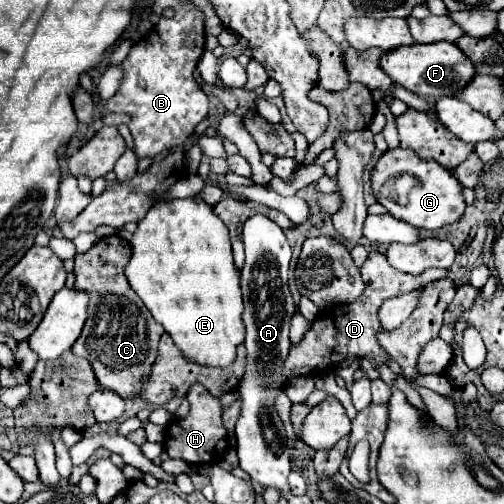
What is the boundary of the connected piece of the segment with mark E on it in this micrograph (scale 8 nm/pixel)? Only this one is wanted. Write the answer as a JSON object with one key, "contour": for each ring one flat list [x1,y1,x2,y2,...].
{"contour":[[189,197,189,199,171,199,171,201,157,201,145,215,143,221,137,223,137,231,133,233,131,239,131,261,125,267,125,275,129,279,129,285,133,287,133,291,141,297,141,301,145,303,145,307,151,311,151,315,155,317,155,321,159,321,165,331,173,337,175,345,185,353,185,357,189,357,191,361,199,363,199,365,209,365,209,367,229,367,235,361,235,347,239,343,243,343,245,339,245,325,241,321,241,313,243,313,243,301,241,301,241,287,239,287,239,271,235,271,235,263,233,263,233,253,231,253,231,243,229,243,229,229,225,227,225,223,215,217,213,209,201,199,201,197]]}

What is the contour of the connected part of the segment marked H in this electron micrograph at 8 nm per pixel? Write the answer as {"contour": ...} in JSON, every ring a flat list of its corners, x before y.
{"contour":[[193,385,187,393,187,401,191,403,189,415,165,427,165,451,169,457,179,457,191,465,211,465,219,461,227,449,227,429,219,417,219,399,211,397,203,385]]}

